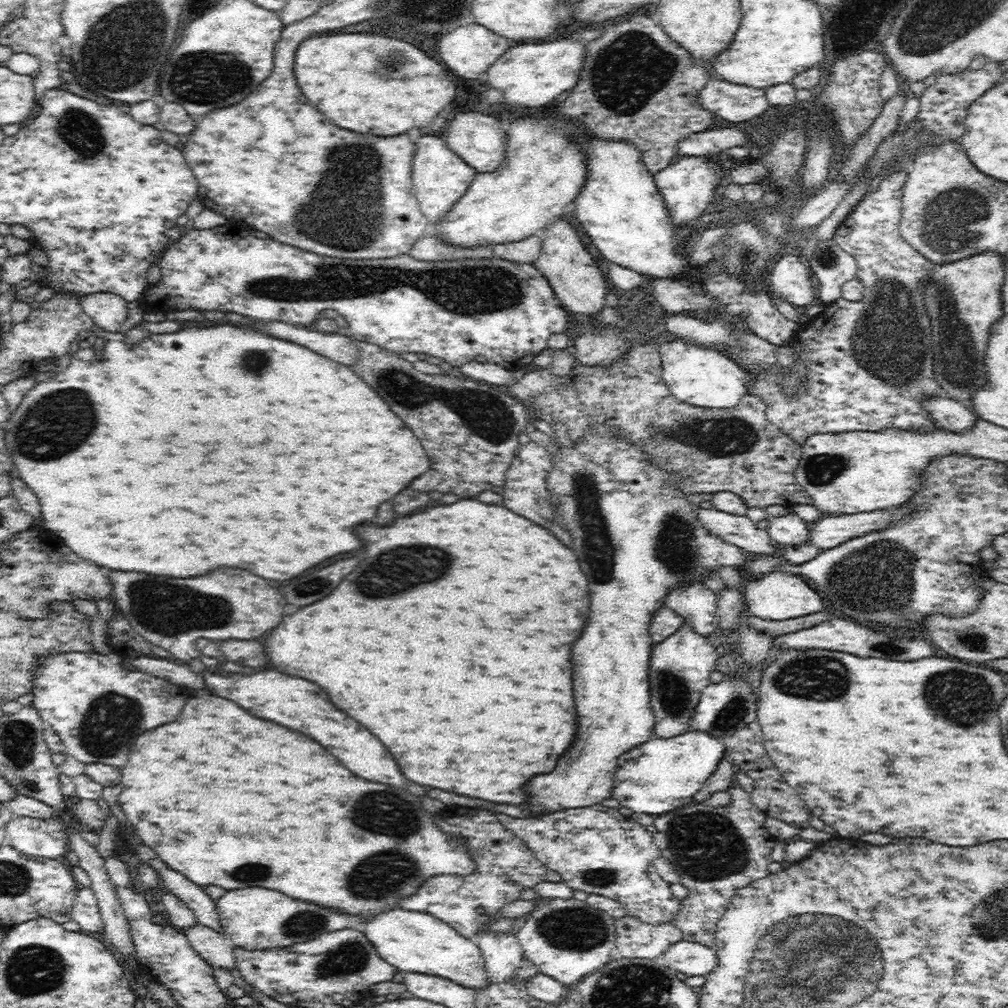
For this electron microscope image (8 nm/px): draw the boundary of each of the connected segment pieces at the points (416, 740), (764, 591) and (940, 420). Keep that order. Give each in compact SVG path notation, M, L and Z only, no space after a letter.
M458 500L448 506L434 506L420 514L398 518L386 528L370 524L370 532L366 532L366 526L358 526L356 536L366 542L368 566L358 566L328 598L284 616L266 638L264 646L276 670L290 676L302 676L322 686L340 710L356 718L362 726L374 732L386 748L390 748L402 774L412 782L500 804L526 802L528 798L524 796L528 794L522 786L536 774L552 772L556 760L570 748L576 736L578 714L572 694L570 650L588 622L590 594L588 580L572 550L536 522L514 514L504 506L482 504L478 500Z
M783 570L767 572L757 579L747 581L741 591L746 610L764 620L796 619L824 610L822 598L810 582L806 582L800 575L785 573Z
M937 395L928 397L928 400L924 400L924 409L930 413L938 429L958 434L968 430L972 432L974 424L979 419L972 409L968 410L961 402L950 397L942 398Z

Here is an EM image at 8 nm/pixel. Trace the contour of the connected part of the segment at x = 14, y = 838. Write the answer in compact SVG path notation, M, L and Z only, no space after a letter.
M14 816L5 831L6 843L22 854L56 860L64 859L69 850L69 836L53 817Z

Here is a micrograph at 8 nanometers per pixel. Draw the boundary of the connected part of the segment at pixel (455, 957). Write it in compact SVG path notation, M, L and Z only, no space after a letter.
M396 908L396 910L388 910L388 912L384 912L384 914L378 914L374 920L370 920L368 924L366 924L366 930L361 928L363 932L366 932L366 938L374 944L374 948L380 952L380 956L388 962L388 964L392 964L392 966L396 966L398 970L404 970L404 972L422 972L422 974L432 974L432 976L442 976L451 980L456 984L460 984L460 986L468 987L471 989L482 990L484 987L490 985L489 980L487 979L486 972L486 961L484 961L484 957L482 957L481 951L478 949L478 946L472 943L470 938L466 938L464 936L460 936L458 931L455 928L452 928L446 922L435 918L430 914L426 914L424 912L408 912L408 910L404 910L404 908Z

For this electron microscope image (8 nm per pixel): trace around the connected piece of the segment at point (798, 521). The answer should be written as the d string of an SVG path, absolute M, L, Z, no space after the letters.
M791 512L781 517L768 517L767 530L771 540L779 545L801 545L807 542L810 530L807 522L796 513Z

